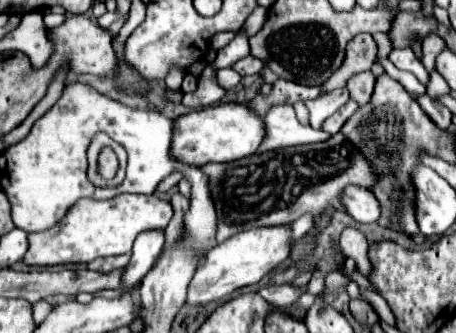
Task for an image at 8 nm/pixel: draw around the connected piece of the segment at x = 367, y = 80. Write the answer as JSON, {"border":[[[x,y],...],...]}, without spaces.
{"border":[[[364,71],[364,73],[358,73],[354,77],[350,77],[350,81],[346,81],[346,89],[350,93],[350,97],[358,103],[358,105],[364,105],[370,101],[370,95],[372,95],[372,89],[374,89],[374,75],[370,71]]]}

